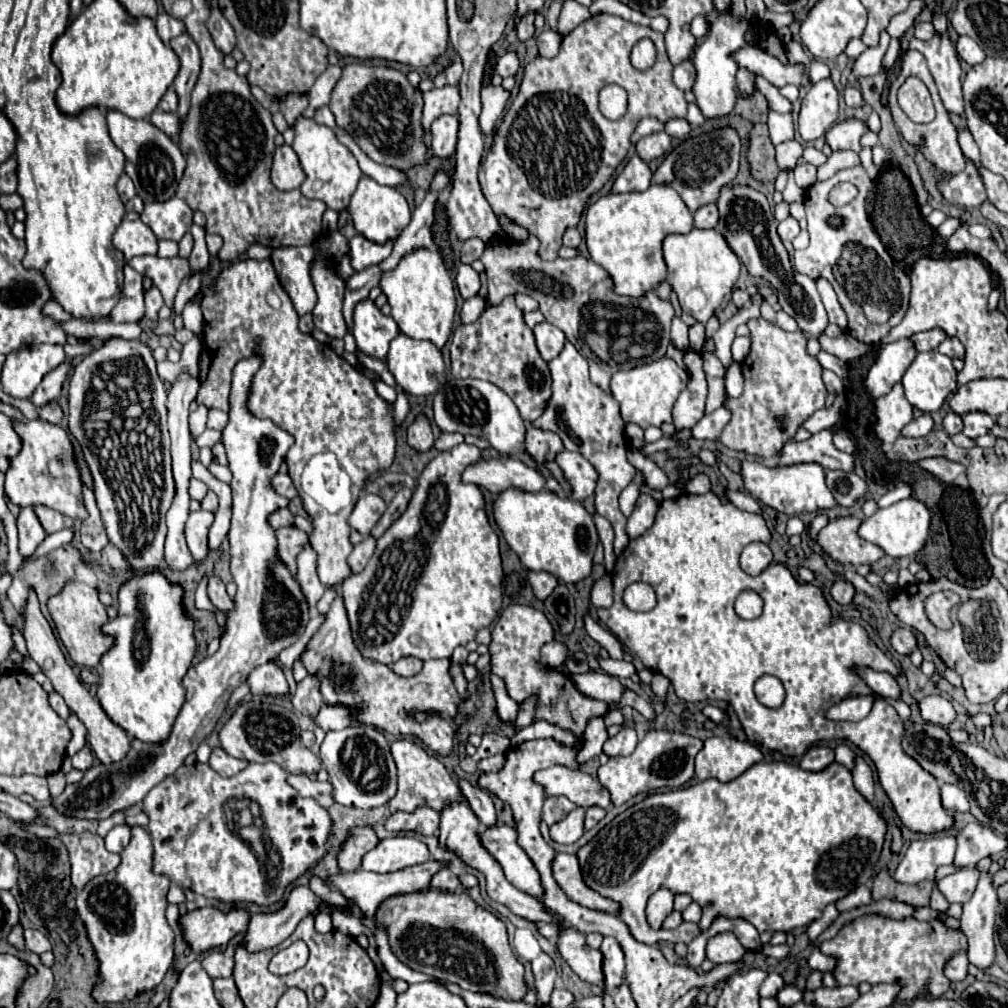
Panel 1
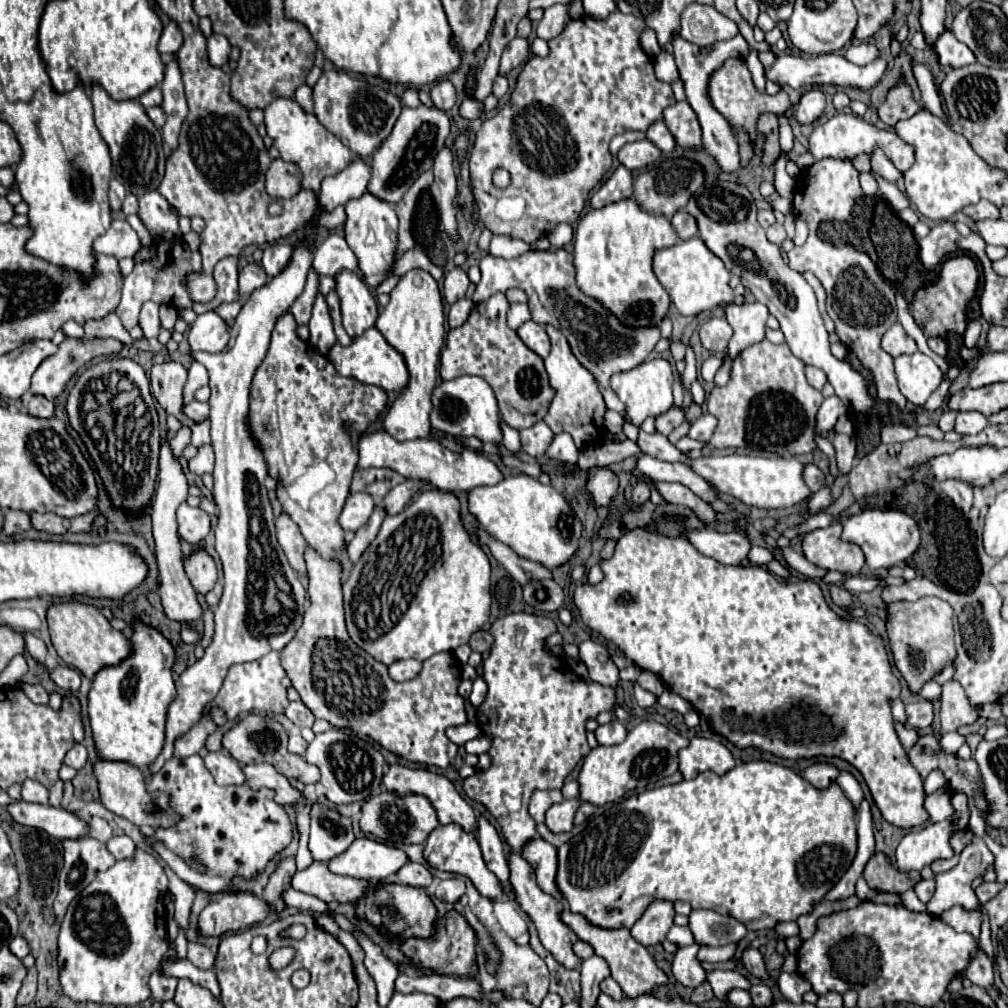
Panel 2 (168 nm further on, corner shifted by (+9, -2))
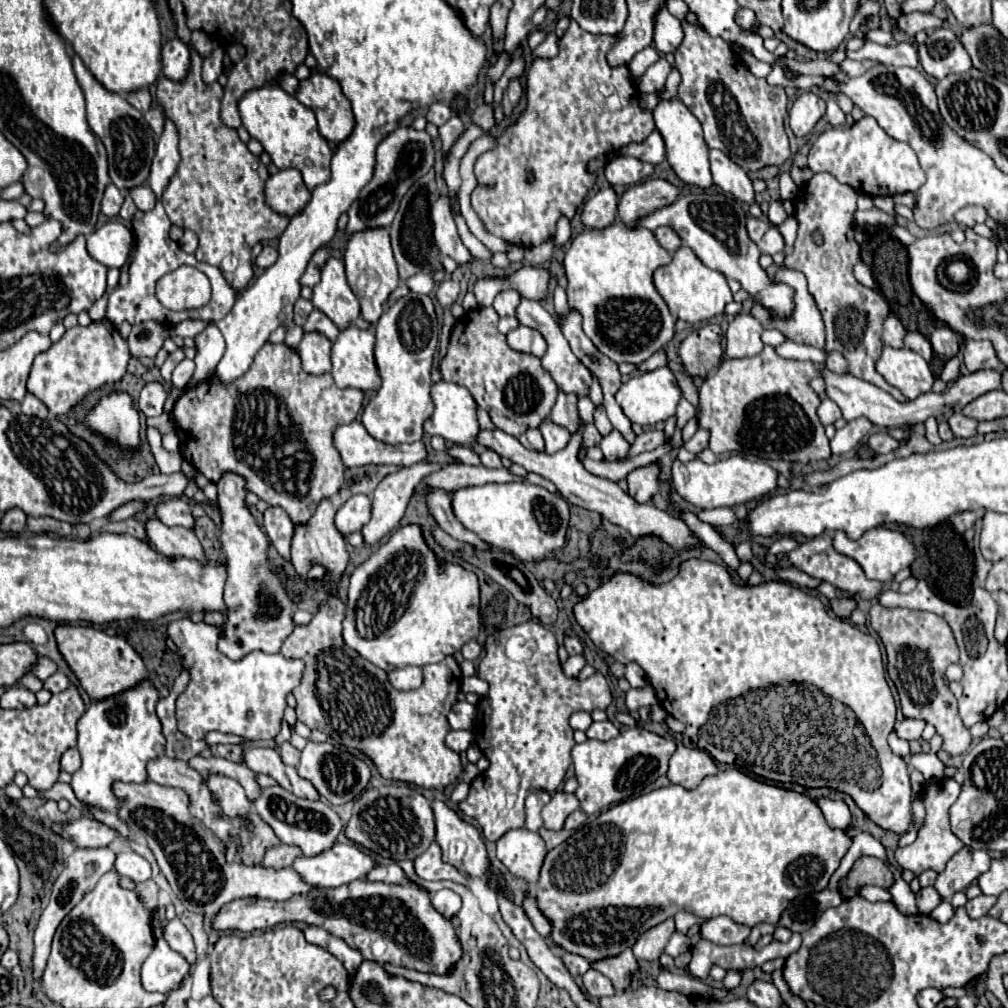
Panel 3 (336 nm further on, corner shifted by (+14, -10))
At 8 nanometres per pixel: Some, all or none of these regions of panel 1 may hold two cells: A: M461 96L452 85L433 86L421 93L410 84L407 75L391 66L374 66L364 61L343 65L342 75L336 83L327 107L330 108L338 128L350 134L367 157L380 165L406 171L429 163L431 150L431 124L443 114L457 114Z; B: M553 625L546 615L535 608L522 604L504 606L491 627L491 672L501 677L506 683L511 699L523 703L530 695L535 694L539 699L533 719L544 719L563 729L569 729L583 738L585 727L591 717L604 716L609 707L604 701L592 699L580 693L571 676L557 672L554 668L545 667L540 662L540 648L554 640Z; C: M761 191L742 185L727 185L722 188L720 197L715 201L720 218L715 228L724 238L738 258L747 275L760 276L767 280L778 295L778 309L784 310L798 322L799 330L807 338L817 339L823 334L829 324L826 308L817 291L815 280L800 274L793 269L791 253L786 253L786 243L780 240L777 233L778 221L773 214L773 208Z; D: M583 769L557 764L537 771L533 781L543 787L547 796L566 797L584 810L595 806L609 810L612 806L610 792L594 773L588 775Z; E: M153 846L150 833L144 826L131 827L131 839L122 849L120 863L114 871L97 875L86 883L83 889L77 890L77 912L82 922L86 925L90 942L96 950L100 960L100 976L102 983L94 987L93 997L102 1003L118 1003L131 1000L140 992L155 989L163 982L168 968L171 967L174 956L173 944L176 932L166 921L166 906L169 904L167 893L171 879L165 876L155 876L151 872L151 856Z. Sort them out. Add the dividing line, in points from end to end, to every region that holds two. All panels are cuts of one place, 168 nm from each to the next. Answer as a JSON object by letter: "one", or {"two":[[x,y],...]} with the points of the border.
{"A":{"two":[[423,93],[421,126],[424,130],[424,141],[430,146]]},"B":"one","C":"one","D":"one","E":"one"}

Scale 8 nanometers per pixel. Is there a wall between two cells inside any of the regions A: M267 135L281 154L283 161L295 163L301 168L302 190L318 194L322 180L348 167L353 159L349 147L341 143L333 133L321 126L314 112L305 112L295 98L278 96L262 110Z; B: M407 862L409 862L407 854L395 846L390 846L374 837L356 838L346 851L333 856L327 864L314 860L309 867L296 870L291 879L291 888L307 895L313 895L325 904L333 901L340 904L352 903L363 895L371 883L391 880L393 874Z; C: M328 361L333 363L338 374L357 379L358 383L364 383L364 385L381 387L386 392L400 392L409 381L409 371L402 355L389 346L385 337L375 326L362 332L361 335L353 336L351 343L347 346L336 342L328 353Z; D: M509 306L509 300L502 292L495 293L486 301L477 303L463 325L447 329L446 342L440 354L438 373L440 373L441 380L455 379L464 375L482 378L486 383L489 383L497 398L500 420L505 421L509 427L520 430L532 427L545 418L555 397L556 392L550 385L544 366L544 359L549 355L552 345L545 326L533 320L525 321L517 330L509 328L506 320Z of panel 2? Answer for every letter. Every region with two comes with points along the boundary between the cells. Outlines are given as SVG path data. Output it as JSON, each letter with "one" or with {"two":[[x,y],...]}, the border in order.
{"A":"one","B":{"two":[[326,864],[333,873],[358,878],[370,883]]},"C":"one","D":{"two":[[516,330],[516,334],[543,360]]}}

